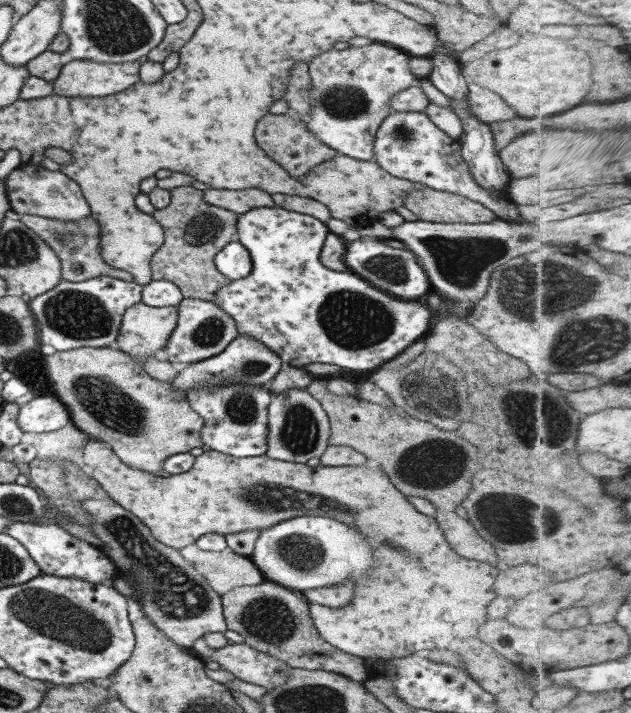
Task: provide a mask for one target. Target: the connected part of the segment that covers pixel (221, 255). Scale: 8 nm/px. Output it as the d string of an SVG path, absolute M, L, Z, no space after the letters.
M237 240L229 242L215 254L213 265L216 272L229 281L245 278L251 271L249 254Z

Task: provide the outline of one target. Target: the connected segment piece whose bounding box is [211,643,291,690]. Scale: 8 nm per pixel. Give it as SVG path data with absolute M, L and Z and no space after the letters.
M243 643L213 649L211 660L243 682L257 684L267 690L283 685L291 669L285 662L253 650L251 646Z

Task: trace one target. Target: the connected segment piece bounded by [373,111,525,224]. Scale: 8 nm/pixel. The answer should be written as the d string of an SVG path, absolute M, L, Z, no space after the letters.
M390 112L375 131L373 159L379 168L395 178L420 183L436 191L459 194L460 197L483 204L495 214L497 219L505 222L519 224L525 221L521 218L515 203L475 183L460 155L458 140L439 130L424 112Z

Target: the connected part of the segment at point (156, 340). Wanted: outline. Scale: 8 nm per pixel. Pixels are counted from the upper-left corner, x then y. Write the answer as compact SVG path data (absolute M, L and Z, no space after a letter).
M137 302L125 310L114 345L143 366L147 356L163 350L177 319L177 307L154 308Z

